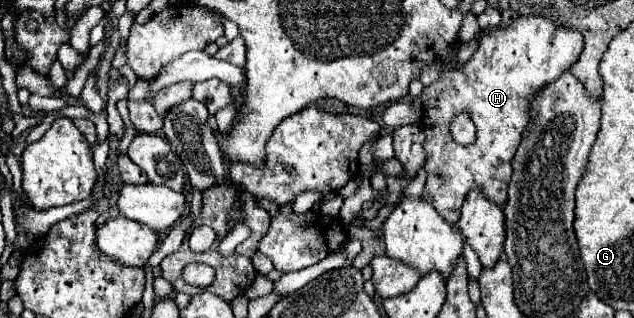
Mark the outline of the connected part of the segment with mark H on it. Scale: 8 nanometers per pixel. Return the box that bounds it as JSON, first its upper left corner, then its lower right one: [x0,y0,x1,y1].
[421,16,583,224]

